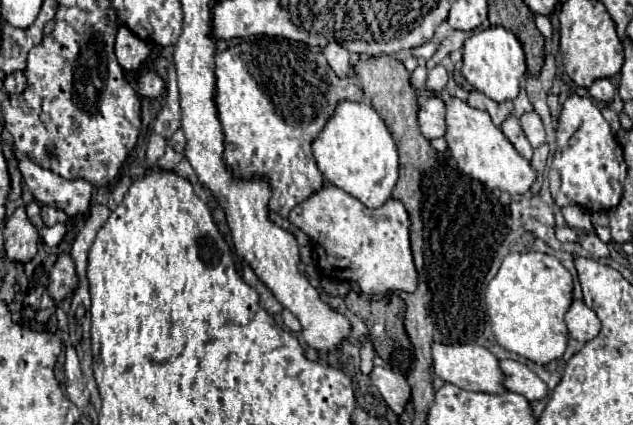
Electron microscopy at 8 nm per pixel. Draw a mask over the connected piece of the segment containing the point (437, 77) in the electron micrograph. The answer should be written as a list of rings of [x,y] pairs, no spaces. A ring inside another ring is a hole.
[[[436,65],[434,69],[428,71],[428,89],[430,91],[440,93],[446,87],[446,81],[448,81],[448,75],[446,75],[446,69],[442,65]]]

